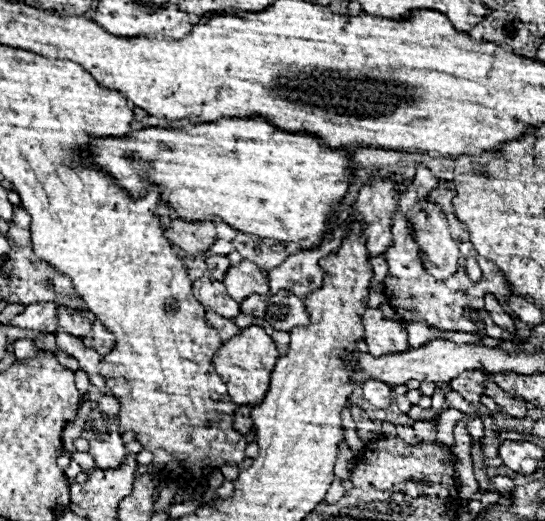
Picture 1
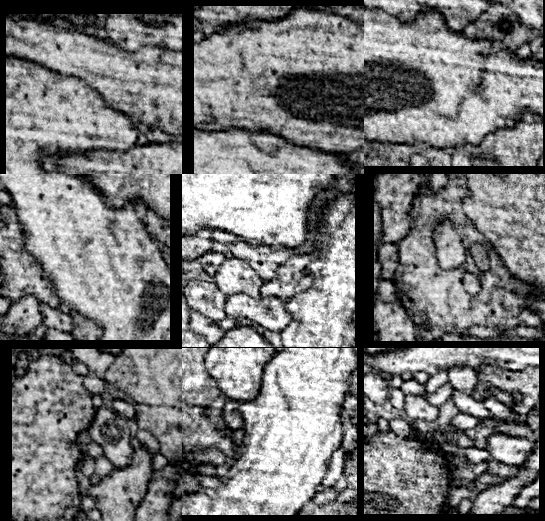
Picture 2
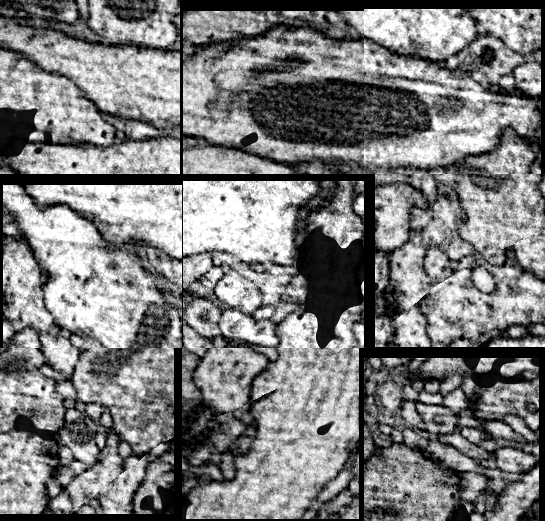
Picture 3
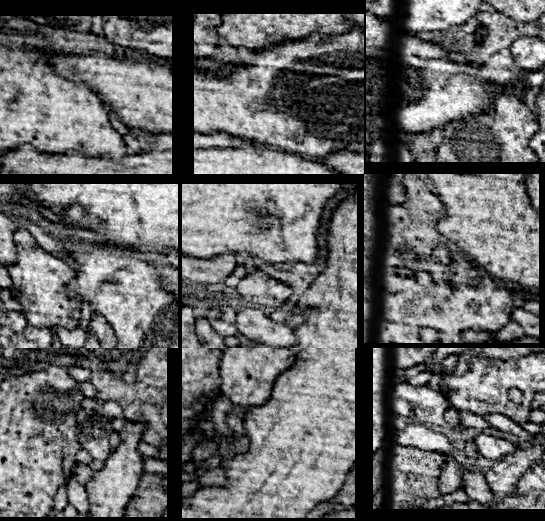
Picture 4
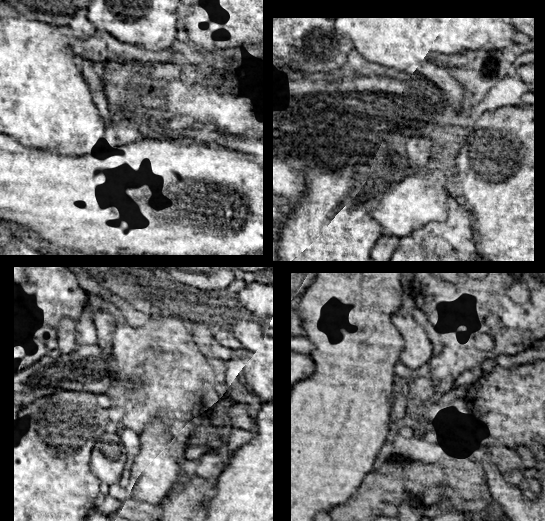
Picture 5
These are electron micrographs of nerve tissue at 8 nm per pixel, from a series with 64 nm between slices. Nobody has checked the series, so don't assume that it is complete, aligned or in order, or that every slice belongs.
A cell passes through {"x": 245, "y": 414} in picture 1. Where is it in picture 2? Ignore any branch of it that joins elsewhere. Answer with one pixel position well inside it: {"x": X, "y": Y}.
{"x": 231, "y": 410}

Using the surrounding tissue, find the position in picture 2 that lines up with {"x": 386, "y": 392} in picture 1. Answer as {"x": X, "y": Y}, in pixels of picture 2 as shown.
{"x": 379, "y": 384}

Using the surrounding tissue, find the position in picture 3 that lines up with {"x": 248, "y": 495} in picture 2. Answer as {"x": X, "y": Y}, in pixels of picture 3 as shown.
{"x": 263, "y": 490}

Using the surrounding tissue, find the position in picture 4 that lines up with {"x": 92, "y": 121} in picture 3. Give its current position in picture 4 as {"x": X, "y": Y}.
{"x": 105, "y": 130}

